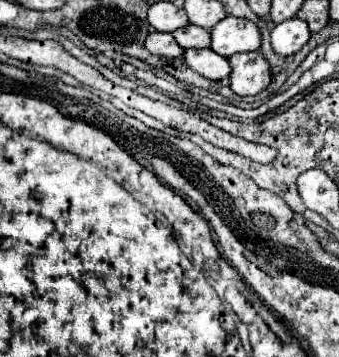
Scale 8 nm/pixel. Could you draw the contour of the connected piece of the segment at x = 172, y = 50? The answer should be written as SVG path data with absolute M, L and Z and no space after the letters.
M151 32L145 38L145 48L155 54L155 56L165 56L165 58L175 58L183 54L183 48L179 48L175 38L171 34L161 34L161 32Z

